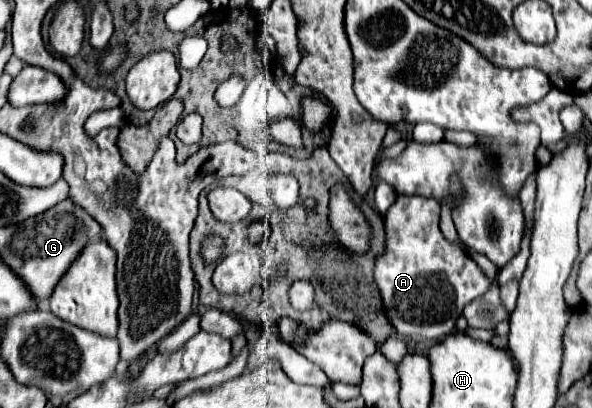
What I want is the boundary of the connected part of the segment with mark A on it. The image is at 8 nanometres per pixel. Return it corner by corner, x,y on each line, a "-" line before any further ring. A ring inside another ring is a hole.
397,196
383,218
387,252
375,262
375,282
395,332
409,338
445,338
455,330
455,320
463,314
463,308
483,296
493,284
469,254
443,238
439,230
439,210
435,200

